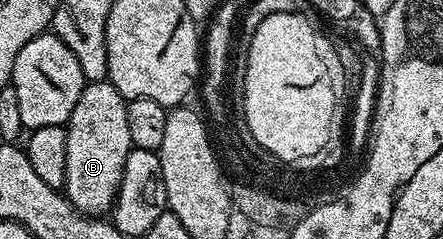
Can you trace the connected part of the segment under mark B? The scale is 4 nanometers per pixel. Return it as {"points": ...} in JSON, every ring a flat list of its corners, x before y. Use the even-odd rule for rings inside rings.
{"points":[[108,79,94,80,86,83,79,94,79,102,75,102,75,110,71,110,71,118,65,128,67,134,67,178,64,193,71,203,84,212,86,216,101,218,113,207,117,199,117,191,121,185,121,171,127,162,129,149,133,147,131,133,127,127,127,101,119,94,115,85]]}

